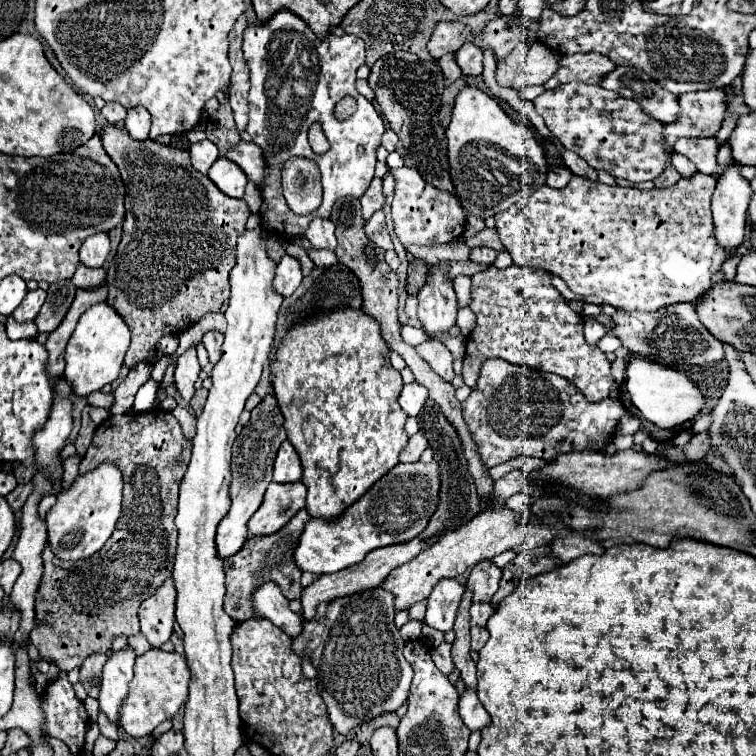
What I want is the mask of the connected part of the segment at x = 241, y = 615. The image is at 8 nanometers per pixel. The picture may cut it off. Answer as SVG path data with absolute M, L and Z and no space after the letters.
M301 510L285 528L281 528L277 534L273 536L257 536L255 540L247 540L245 546L235 554L229 556L225 560L225 586L227 586L227 594L225 594L225 612L233 618L233 620L249 620L253 616L251 610L251 590L257 588L259 584L263 584L265 580L273 580L281 586L285 598L293 600L299 598L301 594L301 570L293 564L293 548L297 546L297 536L301 536L301 528L305 526L305 520L309 520L307 510Z

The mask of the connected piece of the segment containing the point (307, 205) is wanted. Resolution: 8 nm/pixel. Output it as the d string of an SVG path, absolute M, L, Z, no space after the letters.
M289 158L281 168L283 196L297 214L311 214L321 206L321 174L313 160Z

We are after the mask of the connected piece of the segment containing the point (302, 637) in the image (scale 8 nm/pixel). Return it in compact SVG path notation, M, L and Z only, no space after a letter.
M379 586L337 598L329 602L323 618L303 620L301 634L297 638L291 638L291 650L299 658L311 656L311 664L317 670L317 682L319 682L317 688L319 688L323 702L327 704L327 718L333 724L333 728L343 736L351 736L353 730L359 728L361 724L381 714L395 712L399 706L407 702L409 686L413 680L413 670L403 658L405 640L401 638L399 628L395 626L393 602L395 602L393 594L385 592Z

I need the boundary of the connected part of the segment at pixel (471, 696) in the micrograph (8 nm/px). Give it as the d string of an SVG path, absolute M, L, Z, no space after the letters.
M465 690L465 694L459 698L459 714L471 732L475 732L475 730L481 732L483 728L489 726L489 714L483 708L483 704L479 702L475 692Z

